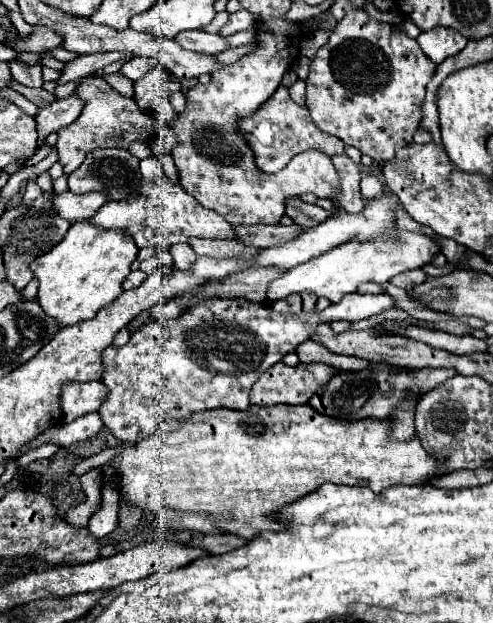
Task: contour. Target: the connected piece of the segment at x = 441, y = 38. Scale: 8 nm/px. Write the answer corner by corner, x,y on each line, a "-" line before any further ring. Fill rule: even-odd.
444,26
420,32
420,36
416,40
418,40
422,52
434,64
440,64
446,58
458,54
468,42
462,34
458,34
458,30
450,30
450,28
444,28

